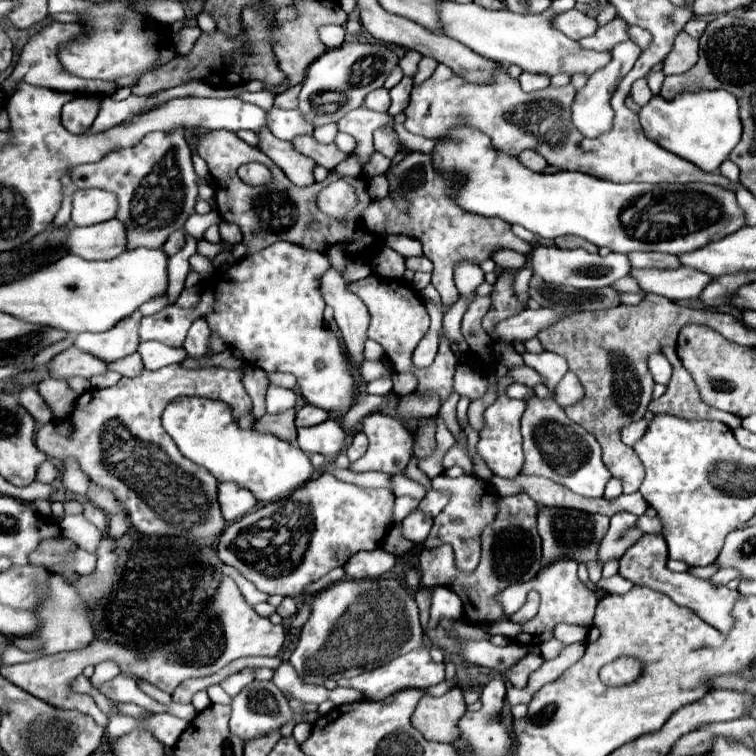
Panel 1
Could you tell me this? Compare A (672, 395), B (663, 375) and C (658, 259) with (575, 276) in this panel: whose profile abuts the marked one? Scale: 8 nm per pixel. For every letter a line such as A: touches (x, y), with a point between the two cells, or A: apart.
A: apart
B: apart
C: touches (628, 260)

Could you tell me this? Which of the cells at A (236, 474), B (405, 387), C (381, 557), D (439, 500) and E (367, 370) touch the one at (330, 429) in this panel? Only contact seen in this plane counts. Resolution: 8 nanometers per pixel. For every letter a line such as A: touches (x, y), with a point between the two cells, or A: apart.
A: touches (302, 450)
B: apart
C: apart
D: apart
E: apart

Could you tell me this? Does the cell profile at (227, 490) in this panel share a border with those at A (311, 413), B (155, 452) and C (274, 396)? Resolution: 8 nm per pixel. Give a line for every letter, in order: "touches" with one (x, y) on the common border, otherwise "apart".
A: apart
B: touches (219, 505)
C: apart

